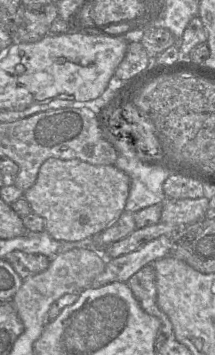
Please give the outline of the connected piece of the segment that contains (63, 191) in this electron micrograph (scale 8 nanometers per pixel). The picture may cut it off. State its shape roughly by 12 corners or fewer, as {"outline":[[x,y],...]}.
{"outline":[[48,158],[24,192],[55,240],[100,234],[131,180],[115,165]]}

